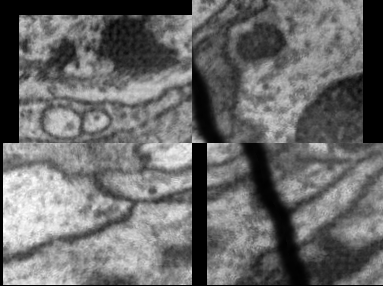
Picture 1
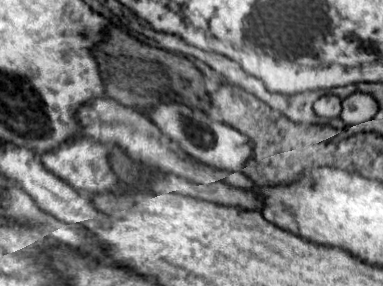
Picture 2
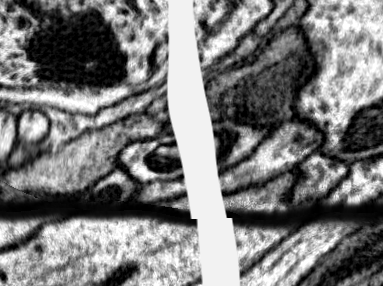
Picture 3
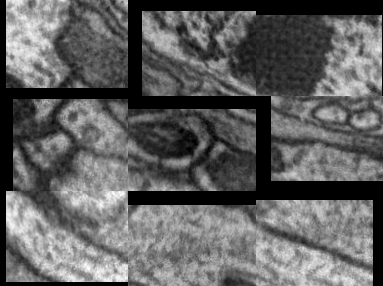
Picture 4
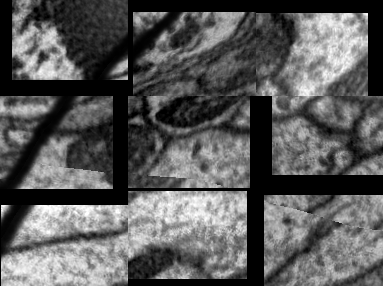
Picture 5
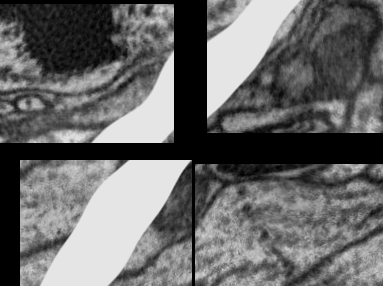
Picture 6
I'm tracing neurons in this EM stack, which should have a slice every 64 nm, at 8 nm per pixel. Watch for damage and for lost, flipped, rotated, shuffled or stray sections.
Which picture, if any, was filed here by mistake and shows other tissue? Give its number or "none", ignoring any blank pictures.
none

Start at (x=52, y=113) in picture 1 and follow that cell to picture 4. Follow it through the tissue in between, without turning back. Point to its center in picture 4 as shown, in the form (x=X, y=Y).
(x=368, y=119)

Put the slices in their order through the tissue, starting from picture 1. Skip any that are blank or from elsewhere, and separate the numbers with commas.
1, 2, 3, 4, 5, 6

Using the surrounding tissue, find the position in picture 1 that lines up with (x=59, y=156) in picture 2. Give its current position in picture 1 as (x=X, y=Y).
(x=333, y=162)

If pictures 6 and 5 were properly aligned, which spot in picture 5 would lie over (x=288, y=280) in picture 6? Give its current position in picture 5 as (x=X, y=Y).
(x=298, y=257)

